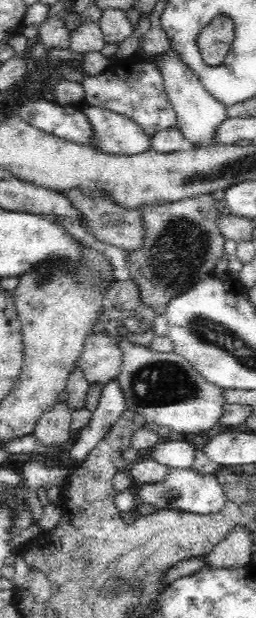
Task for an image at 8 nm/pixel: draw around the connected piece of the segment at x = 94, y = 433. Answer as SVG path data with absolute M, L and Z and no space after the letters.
M115 378L102 386L102 394L97 408L92 411L90 421L80 430L78 437L71 445L69 456L79 462L82 461L96 448L101 438L109 432L113 422L119 420L125 409L123 391Z

